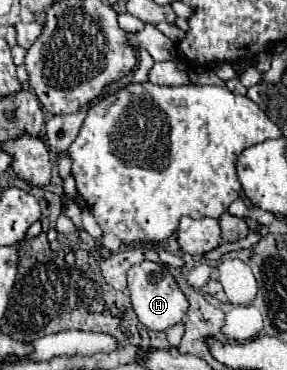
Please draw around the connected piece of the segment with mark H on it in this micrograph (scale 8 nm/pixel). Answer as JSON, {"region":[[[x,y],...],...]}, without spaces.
{"region":[[[143,262],[131,268],[131,272],[127,274],[129,280],[129,292],[131,292],[131,302],[133,302],[133,310],[137,314],[137,318],[141,320],[141,324],[147,330],[153,332],[163,332],[175,324],[181,324],[189,302],[185,298],[185,294],[179,290],[179,286],[175,284],[173,276],[169,274],[167,266],[157,264],[157,262]]]}

